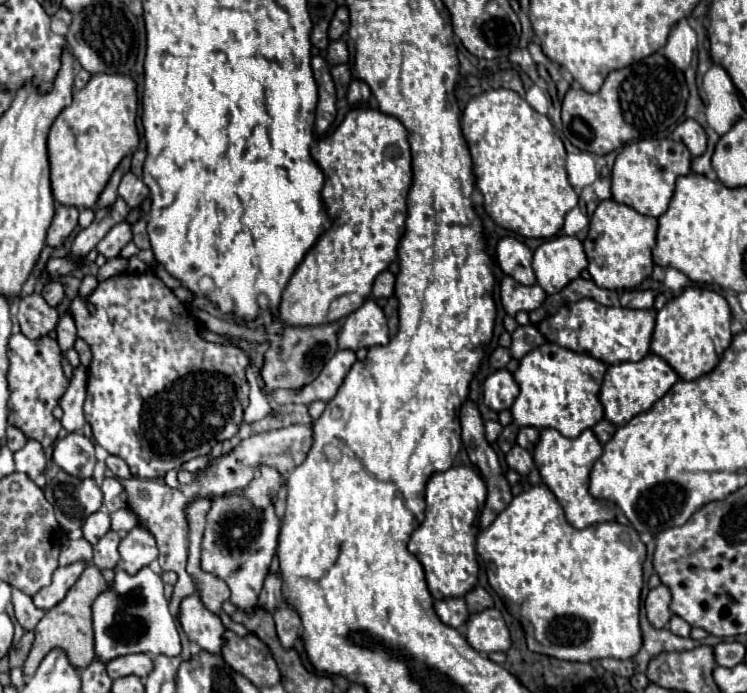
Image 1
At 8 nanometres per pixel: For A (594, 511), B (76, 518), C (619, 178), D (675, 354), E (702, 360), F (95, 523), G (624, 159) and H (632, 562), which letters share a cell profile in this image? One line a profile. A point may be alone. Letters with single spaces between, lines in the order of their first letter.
A
B
C G
D E
F
H

